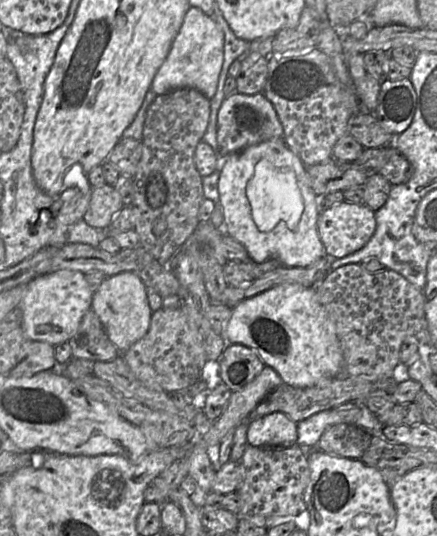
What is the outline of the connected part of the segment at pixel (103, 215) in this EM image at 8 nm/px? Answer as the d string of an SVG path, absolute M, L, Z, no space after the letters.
M104 184L101 187L92 188L89 205L82 219L89 226L104 232L123 207L120 195L115 188Z

